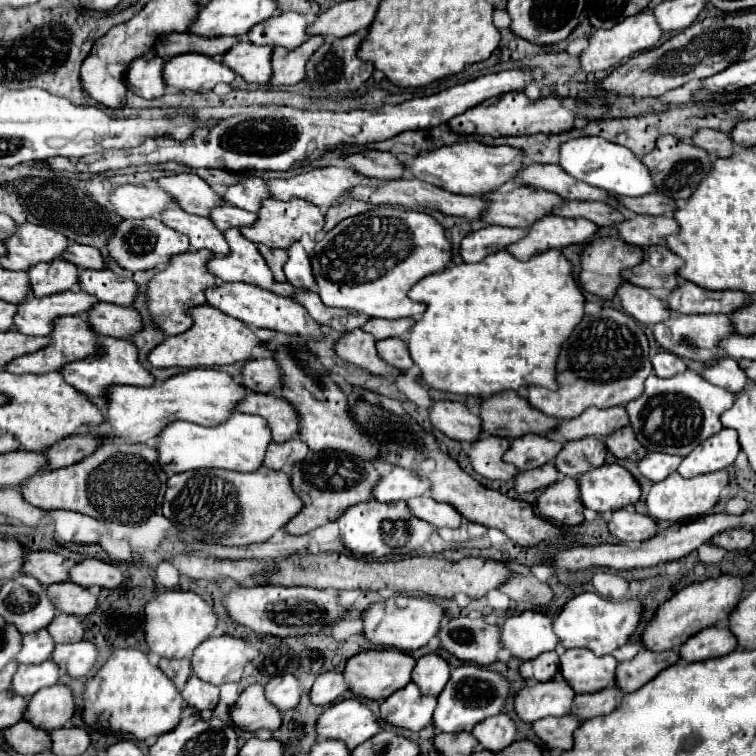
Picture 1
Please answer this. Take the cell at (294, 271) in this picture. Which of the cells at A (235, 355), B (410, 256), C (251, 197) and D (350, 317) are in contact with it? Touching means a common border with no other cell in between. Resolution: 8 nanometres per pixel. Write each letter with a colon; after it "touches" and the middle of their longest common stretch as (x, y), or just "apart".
A: apart
B: touches (313, 275)
C: apart
D: touches (309, 290)

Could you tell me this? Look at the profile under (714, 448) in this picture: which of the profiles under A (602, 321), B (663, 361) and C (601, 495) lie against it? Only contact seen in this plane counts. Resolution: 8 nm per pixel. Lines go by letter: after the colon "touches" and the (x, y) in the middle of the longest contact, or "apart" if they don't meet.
A: apart
B: apart
C: apart

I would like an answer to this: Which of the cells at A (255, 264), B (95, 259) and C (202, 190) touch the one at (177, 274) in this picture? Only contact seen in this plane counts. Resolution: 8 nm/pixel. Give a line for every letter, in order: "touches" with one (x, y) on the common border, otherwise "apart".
A: touches (209, 270)
B: apart
C: apart

